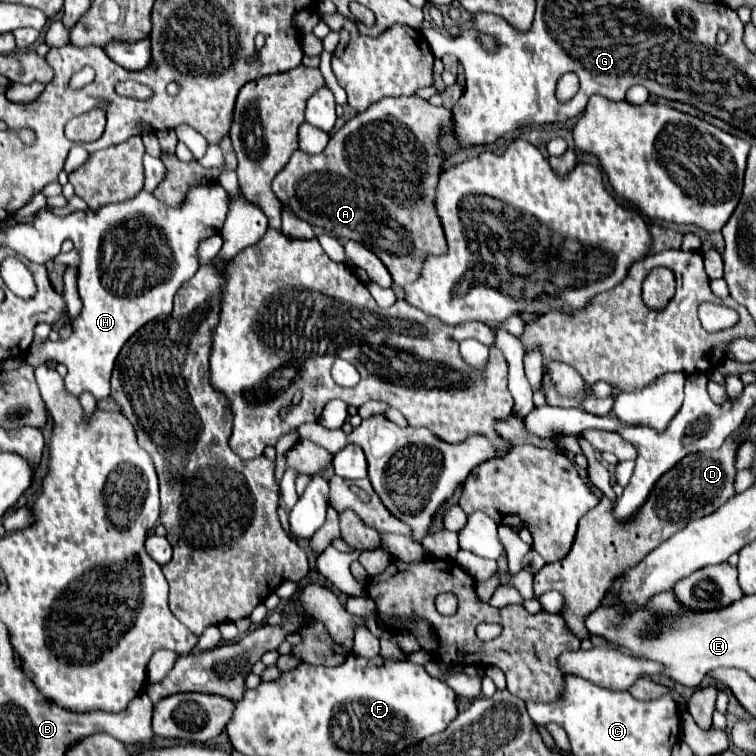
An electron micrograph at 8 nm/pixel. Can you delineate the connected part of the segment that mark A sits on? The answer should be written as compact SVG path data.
M398 96L398 98L384 98L376 104L372 104L368 110L364 110L362 114L354 116L352 120L348 120L336 134L330 136L330 142L328 146L324 148L322 154L306 154L306 152L300 152L296 150L290 158L290 162L286 164L286 168L274 178L274 194L276 198L284 204L284 206L290 206L292 212L318 226L320 230L328 232L330 236L336 236L336 238L348 238L348 240L356 240L360 244L364 244L368 250L372 250L382 262L384 266L388 268L388 272L392 274L392 282L396 286L406 286L410 284L412 280L418 278L420 270L422 270L422 264L424 264L424 256L428 254L434 254L438 256L442 250L446 250L446 238L444 238L444 232L442 232L442 226L440 226L440 220L436 216L436 210L434 210L434 194L436 194L436 186L438 186L438 178L440 178L440 164L442 164L442 154L438 150L438 132L442 128L442 124L446 124L448 130L452 130L452 112L446 110L446 108L436 108L436 106L430 106L426 100L422 98L416 98L416 96Z

